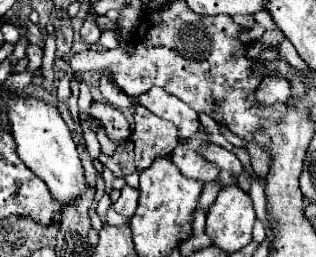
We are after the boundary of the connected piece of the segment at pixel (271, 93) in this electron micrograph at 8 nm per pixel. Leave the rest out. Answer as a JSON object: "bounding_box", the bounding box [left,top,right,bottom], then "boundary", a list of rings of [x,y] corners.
{"bounding_box":[256,77,290,103],"boundary":[[[266,77],[262,79],[262,85],[256,91],[258,99],[278,99],[280,103],[286,103],[290,99],[290,83],[286,79],[278,77]]]}

